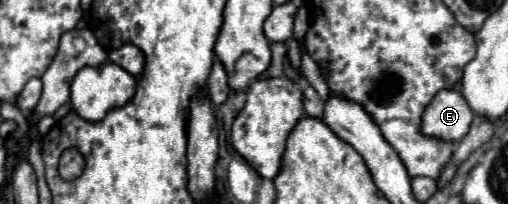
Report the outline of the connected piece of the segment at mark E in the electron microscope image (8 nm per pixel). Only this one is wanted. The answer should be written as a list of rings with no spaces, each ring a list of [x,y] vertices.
[[[442,89],[426,107],[422,133],[446,141],[460,141],[474,119],[474,111],[458,89]]]

